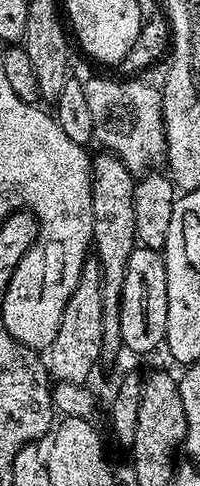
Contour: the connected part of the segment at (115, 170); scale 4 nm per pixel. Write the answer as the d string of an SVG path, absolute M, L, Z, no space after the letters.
M109 151L95 152L92 157L90 174L94 176L92 183L92 231L94 239L92 242L93 252L96 254L98 266L102 268L102 294L104 295L104 343L103 354L123 352L124 346L120 335L120 305L122 303L122 292L124 291L124 275L128 271L128 259L136 247L138 236L136 235L136 211L134 210L134 183L135 174L124 167L124 163L115 153Z

